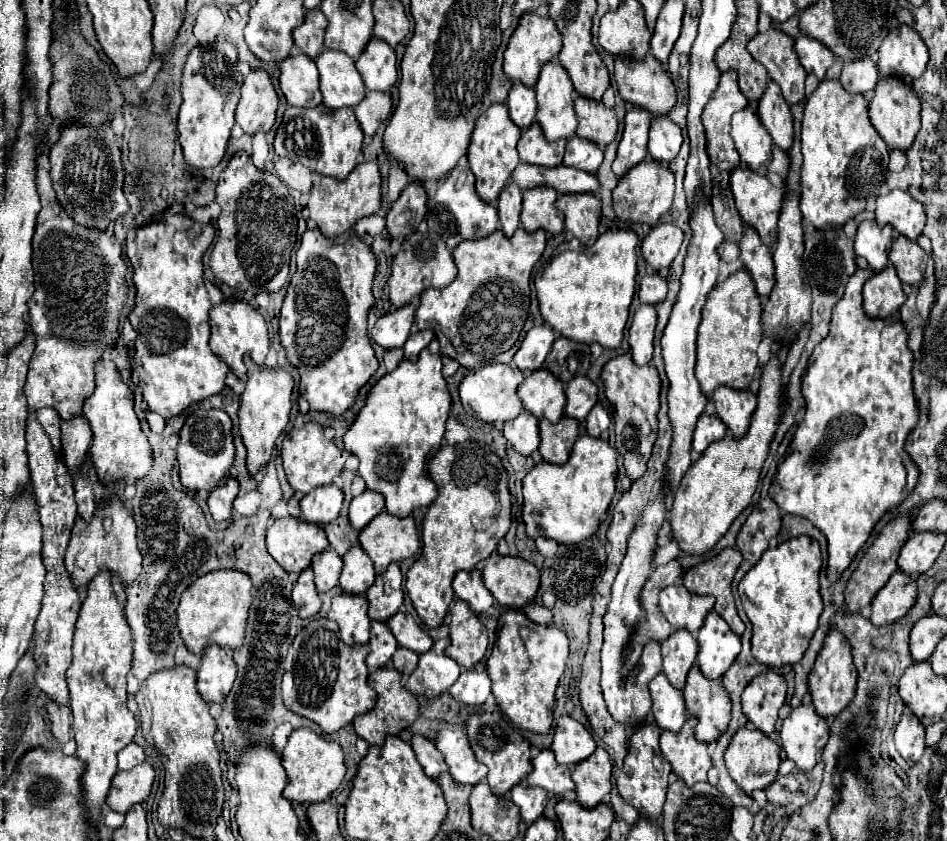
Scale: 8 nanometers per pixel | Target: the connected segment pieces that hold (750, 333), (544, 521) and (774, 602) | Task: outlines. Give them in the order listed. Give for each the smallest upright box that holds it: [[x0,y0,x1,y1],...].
[[697,268,761,396],[523,404,617,544],[739,536,823,668]]

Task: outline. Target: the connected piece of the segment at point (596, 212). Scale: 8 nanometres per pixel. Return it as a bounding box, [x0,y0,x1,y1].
[557,194,601,246]

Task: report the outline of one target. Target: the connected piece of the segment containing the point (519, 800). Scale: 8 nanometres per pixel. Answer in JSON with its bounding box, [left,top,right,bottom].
[511,782,547,824]

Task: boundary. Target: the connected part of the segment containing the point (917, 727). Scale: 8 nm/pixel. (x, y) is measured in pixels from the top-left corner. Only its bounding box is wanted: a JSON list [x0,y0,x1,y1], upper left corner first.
[895,712,925,762]

